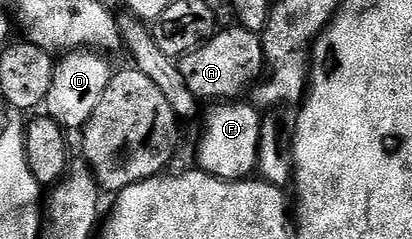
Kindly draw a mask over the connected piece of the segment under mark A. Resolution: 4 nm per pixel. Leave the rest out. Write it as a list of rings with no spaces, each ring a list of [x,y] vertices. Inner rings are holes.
[[[238,26],[219,28],[200,48],[178,57],[177,63],[181,78],[185,80],[185,86],[193,90],[196,100],[235,102],[242,97],[239,95],[243,91],[244,95],[262,77],[265,71],[263,41],[260,33],[251,32],[248,28]]]

